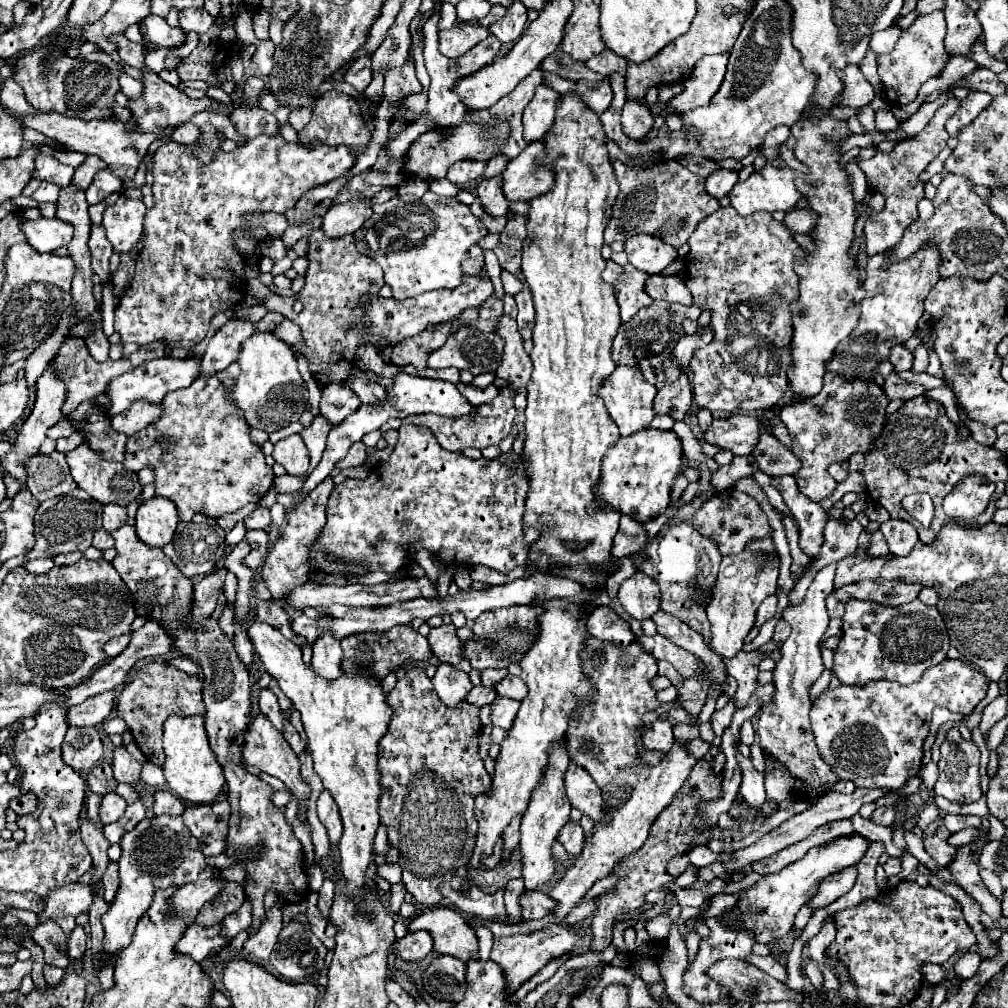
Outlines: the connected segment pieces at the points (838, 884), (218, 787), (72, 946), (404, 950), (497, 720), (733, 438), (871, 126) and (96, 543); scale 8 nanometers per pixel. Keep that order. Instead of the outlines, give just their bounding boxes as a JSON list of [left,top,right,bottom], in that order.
[[806,866,858,912],[162,716,224,804],[68,926,86,958],[398,932,432,960],[492,698,520,730],[704,414,764,456],[857,105,877,132],[92,530,114,550]]

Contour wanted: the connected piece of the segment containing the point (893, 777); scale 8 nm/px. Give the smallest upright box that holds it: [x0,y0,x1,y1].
[810,658,988,790]

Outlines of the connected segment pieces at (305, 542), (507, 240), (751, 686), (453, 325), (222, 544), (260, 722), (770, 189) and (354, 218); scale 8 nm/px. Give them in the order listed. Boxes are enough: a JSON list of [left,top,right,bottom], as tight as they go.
[[262,478,334,598],[494,212,528,280],[724,652,770,710],[390,322,466,368],[162,512,226,578],[242,712,310,810],[728,164,804,216],[322,198,372,238]]

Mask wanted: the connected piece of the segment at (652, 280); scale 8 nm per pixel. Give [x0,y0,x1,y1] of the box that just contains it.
[646,274,692,306]

